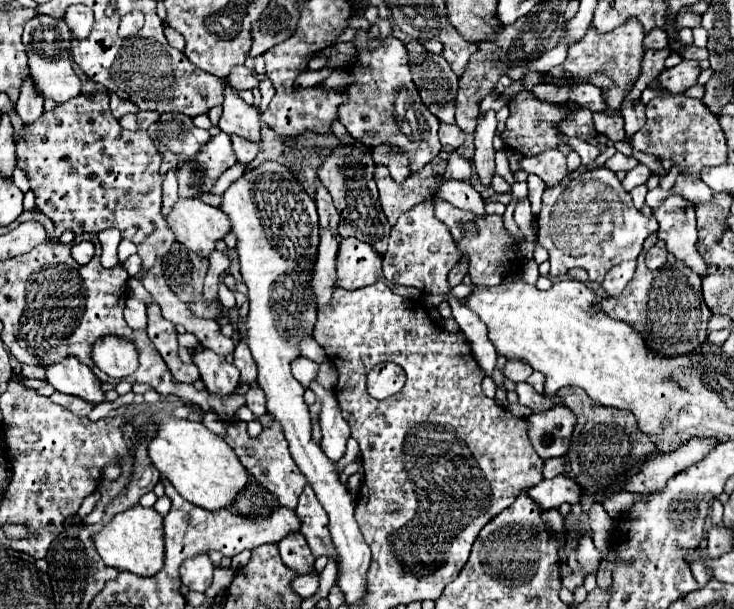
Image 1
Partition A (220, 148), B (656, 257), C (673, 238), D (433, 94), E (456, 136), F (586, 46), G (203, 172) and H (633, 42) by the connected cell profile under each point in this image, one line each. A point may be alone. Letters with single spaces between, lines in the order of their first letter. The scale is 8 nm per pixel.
A G
B
C
D
E
F H

